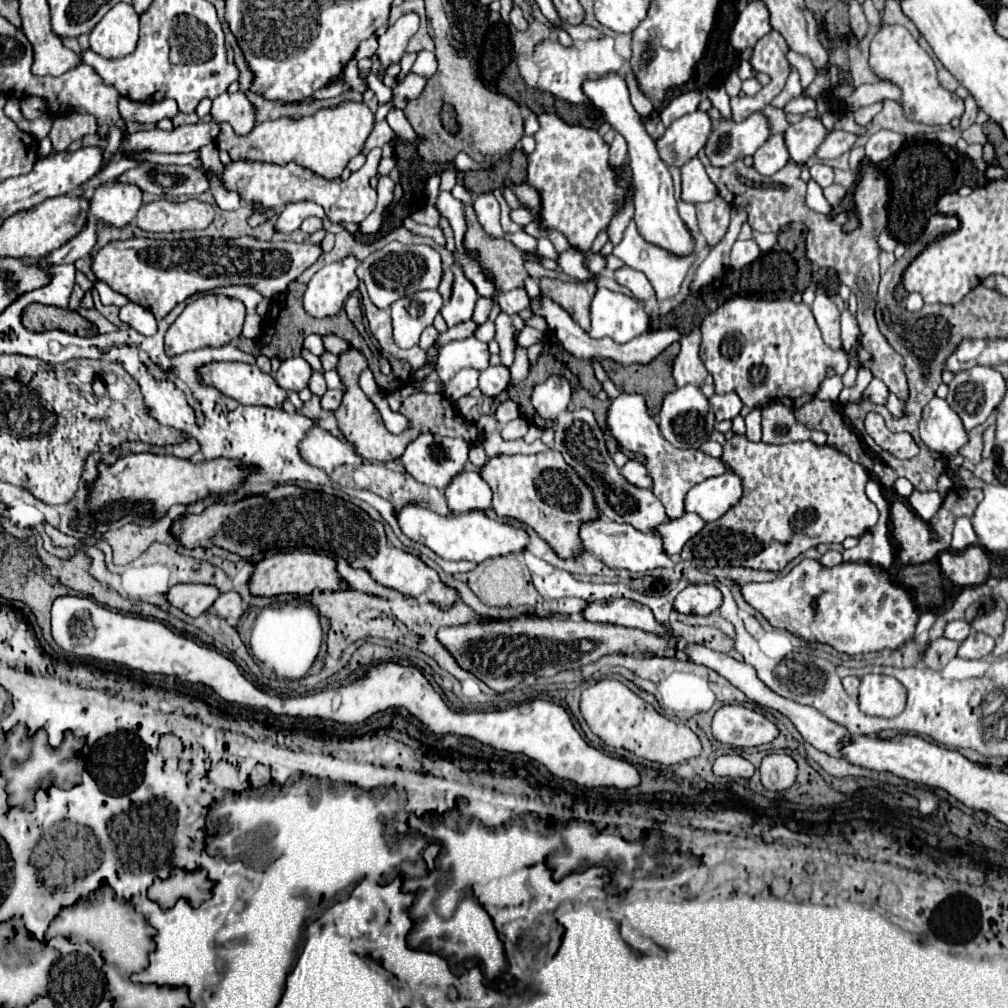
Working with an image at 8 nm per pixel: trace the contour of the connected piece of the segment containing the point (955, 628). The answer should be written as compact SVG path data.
M954 620L954 622L950 622L946 626L946 632L944 632L946 638L956 640L956 642L964 642L970 634L972 634L972 626L966 620Z

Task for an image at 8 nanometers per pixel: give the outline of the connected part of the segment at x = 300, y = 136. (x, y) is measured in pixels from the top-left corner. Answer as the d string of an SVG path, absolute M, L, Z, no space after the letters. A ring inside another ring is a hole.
M344 102L334 110L320 110L314 116L300 120L272 120L252 128L248 136L234 134L232 126L226 124L216 140L216 146L226 150L232 160L250 160L264 164L288 164L296 162L314 174L336 180L342 176L348 162L362 152L374 126L374 114L362 102Z

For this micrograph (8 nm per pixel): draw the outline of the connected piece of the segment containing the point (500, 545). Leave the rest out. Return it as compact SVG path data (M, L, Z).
M406 504L402 510L396 512L396 520L398 520L402 532L410 540L430 548L444 560L470 560L470 562L478 564L478 562L484 562L486 558L520 552L526 548L526 542L528 542L528 536L524 530L516 530L508 524L496 522L482 512L468 512L468 514L460 514L460 516L440 516L428 508L422 508L416 504Z

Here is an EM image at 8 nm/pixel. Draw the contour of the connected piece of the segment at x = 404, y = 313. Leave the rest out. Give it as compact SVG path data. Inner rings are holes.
M424 290L404 296L392 304L392 334L398 348L412 348L418 344L424 328L432 326L434 316L442 308L438 290Z

